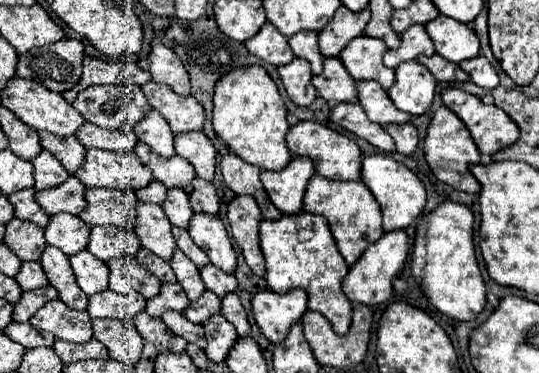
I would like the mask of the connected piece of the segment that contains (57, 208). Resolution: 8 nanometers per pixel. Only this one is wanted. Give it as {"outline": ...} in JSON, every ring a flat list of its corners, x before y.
{"outline":[[70,176,64,184,48,190,36,192,36,202,48,210,50,216,68,212,68,214,80,214,86,208,86,186,78,182,78,178]]}

